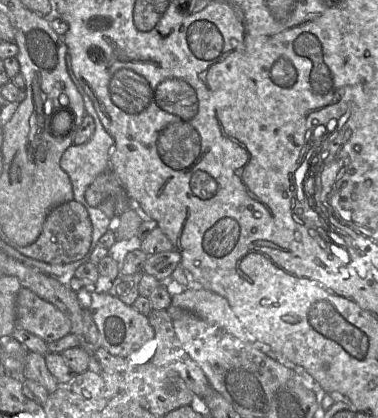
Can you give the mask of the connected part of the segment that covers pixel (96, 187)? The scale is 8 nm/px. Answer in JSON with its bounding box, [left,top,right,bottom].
[84,169,133,217]

